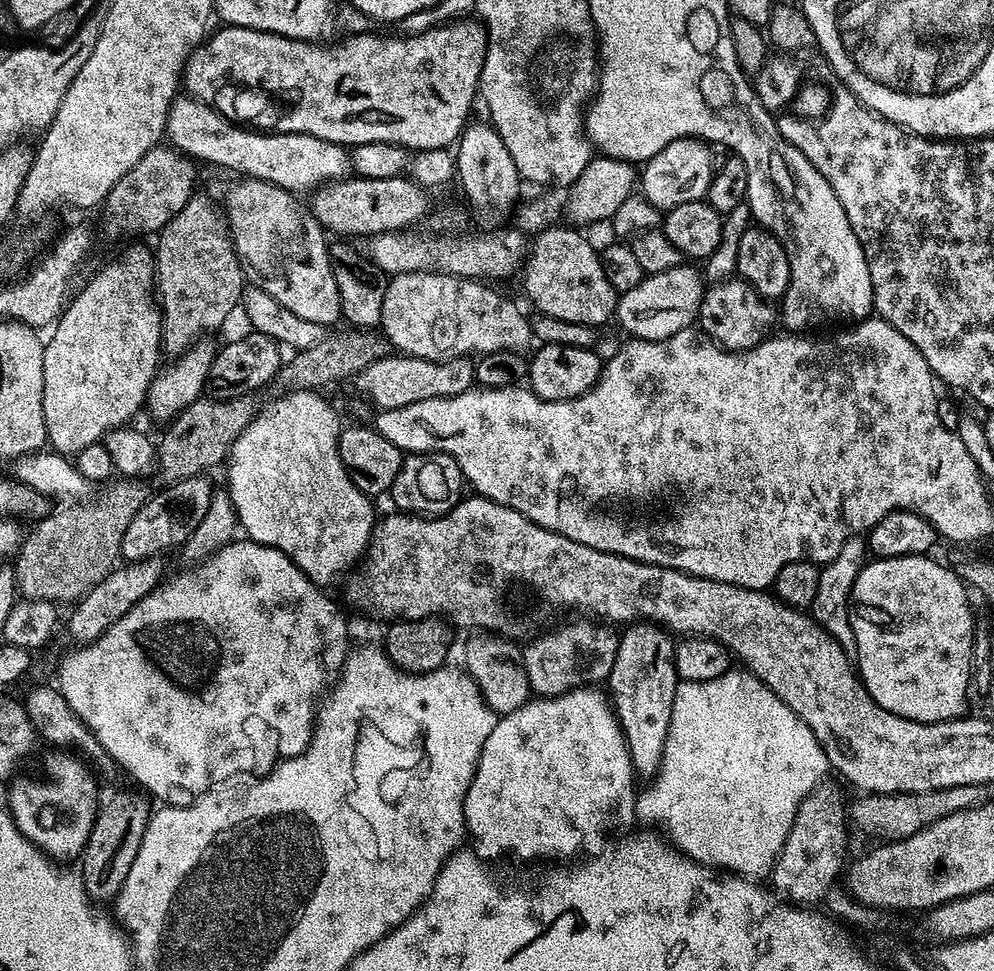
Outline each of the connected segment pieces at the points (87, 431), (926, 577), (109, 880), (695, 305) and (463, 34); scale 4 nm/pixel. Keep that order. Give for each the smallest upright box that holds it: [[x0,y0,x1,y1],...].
[[42,244,162,457],[850,554,978,724],[78,792,150,902],[614,262,706,340],[182,18,488,151]]

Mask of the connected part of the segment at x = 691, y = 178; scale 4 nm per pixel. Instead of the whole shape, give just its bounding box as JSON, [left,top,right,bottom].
[638,136,713,210]

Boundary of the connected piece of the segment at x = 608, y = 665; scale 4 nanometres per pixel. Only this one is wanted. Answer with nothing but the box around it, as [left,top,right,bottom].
[523,618,620,697]

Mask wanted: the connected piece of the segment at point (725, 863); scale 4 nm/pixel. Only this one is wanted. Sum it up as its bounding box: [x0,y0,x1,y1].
[636,670,830,878]

